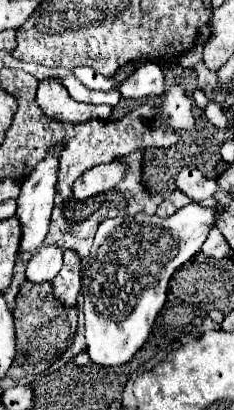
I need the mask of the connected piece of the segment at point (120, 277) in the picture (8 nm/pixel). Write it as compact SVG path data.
M189 203L167 219L161 219L157 215L137 213L137 215L105 219L99 225L89 261L83 267L85 337L87 337L87 353L91 355L93 363L123 365L137 353L137 349L147 341L149 331L157 319L157 313L167 301L167 287L171 275L183 263L187 263L195 253L199 253L215 219L217 219L215 209Z

